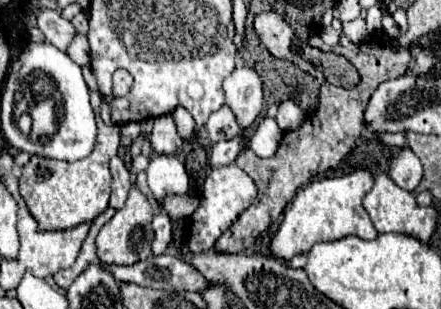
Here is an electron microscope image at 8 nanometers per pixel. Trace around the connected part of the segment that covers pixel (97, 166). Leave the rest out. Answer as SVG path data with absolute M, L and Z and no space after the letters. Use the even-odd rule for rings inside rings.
M97 116L97 126L99 138L95 140L95 150L89 158L79 162L55 162L31 156L29 164L23 166L23 176L19 178L19 192L33 218L39 222L41 230L65 230L77 226L79 222L91 222L109 206L109 160L119 150L119 126L105 124L101 116Z

